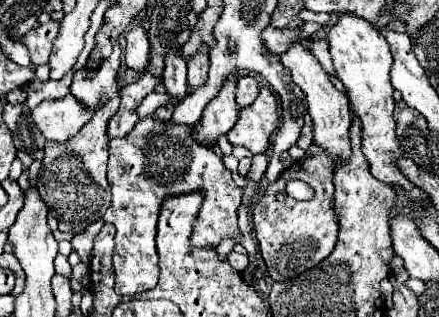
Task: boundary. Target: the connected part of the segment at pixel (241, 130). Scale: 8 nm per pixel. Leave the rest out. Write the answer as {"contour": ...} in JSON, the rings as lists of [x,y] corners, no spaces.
{"contour":[[[261,87],[255,103],[241,111],[239,121],[229,131],[227,139],[231,145],[243,145],[251,153],[261,153],[267,149],[277,125],[277,99],[267,87]]]}

